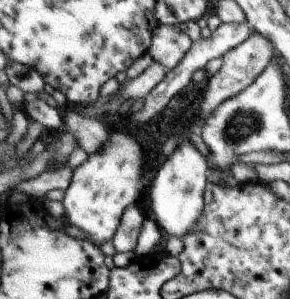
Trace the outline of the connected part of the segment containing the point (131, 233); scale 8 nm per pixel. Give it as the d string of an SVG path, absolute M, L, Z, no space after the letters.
M131 204L124 212L119 230L112 240L118 252L134 251L137 248L141 228L145 222L144 211L142 207Z

